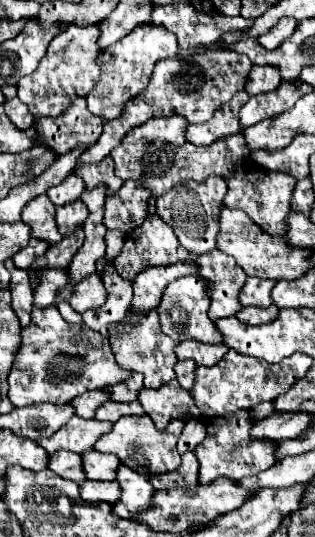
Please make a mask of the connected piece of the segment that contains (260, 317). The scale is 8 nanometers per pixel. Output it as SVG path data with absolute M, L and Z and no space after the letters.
M270 304L268 308L260 308L260 306L248 306L248 308L242 308L236 318L240 322L246 322L246 324L264 324L264 322L274 322L278 318L278 306L276 304Z

